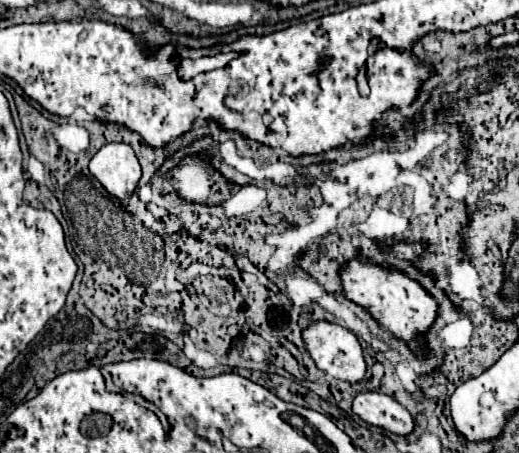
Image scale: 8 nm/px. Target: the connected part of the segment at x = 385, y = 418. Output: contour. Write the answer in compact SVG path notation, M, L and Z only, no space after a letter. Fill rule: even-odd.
M359 392L353 402L353 412L367 424L399 436L409 436L415 430L413 416L399 402L381 392Z

